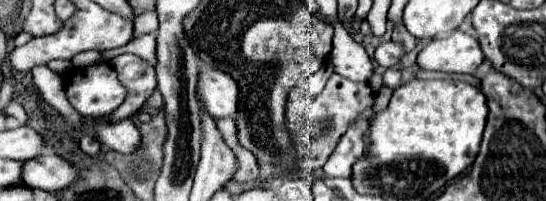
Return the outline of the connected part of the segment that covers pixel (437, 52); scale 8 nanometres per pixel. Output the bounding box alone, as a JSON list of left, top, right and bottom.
[417,30,485,74]

